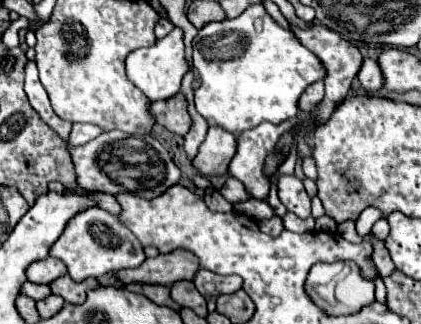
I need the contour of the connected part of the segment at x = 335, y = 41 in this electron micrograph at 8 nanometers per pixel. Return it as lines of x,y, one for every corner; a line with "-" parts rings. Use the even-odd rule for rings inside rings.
290,24
290,30
298,36
298,40
300,40
306,48
310,48
310,50
314,50
314,54
318,54
318,58
322,60
322,64
324,64
326,70
328,70
328,76
324,78
324,82
326,82
326,96
324,96
324,100
316,106
316,110
318,110
318,124
324,124
324,122
332,116
332,112
336,110
336,102
342,100
342,98
346,96
346,92
350,90
350,84
352,84
352,80
356,78
356,74
358,74
358,70
360,70
364,58
362,58
360,50
358,50
354,44
350,44
348,40
344,40
340,34
334,34
334,30
330,30
330,28
326,28
326,26
312,24
310,28
302,30
302,28

